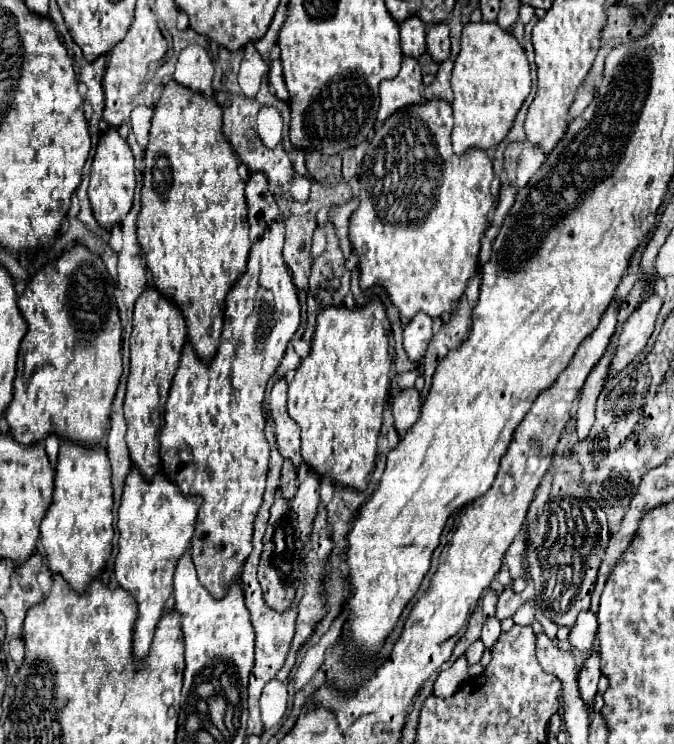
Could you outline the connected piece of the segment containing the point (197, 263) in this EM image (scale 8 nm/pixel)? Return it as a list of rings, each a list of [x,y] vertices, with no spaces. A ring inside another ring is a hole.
[[[174,80],[164,84],[160,100],[154,106],[148,146],[144,150],[142,208],[136,220],[136,232],[154,286],[180,306],[188,326],[188,340],[202,360],[210,360],[212,352],[218,348],[224,300],[232,284],[244,272],[250,252],[248,208],[244,198],[246,182],[240,180],[238,164],[240,160],[222,130],[222,106],[214,98],[194,92]]]

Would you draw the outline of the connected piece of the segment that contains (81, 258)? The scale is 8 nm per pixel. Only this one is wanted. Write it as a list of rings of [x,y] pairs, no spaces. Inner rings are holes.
[[[76,242],[72,250],[62,252],[52,266],[54,272],[48,272],[48,280],[44,280],[42,272],[36,272],[18,298],[18,308],[28,324],[28,332],[20,344],[14,398],[6,408],[6,420],[12,436],[20,444],[32,444],[48,434],[56,434],[60,438],[94,446],[100,444],[108,428],[112,400],[122,376],[122,326],[114,296],[114,280],[102,258],[92,254],[82,242]]]

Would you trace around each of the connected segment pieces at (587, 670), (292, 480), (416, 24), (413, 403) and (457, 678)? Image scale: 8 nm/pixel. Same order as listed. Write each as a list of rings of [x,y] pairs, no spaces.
[[[594,652],[582,666],[580,676],[578,676],[578,688],[580,688],[580,696],[584,700],[584,704],[588,708],[594,706],[594,696],[596,696],[596,686],[598,686],[598,678],[600,678],[600,660],[598,654]]]
[[[284,460],[284,466],[282,466],[282,474],[280,474],[280,490],[284,494],[286,500],[292,500],[294,492],[298,488],[298,476],[296,476],[296,468],[292,464],[292,460]]]
[[[410,16],[400,24],[400,42],[406,56],[420,56],[426,50],[426,24],[418,16]]]
[[[410,388],[410,390],[402,390],[394,402],[392,402],[392,412],[394,412],[394,426],[400,434],[408,432],[418,416],[420,416],[420,408],[422,408],[422,402],[420,402],[420,394],[416,388]]]
[[[462,654],[448,670],[444,670],[440,674],[440,678],[444,682],[436,682],[434,684],[434,694],[440,696],[440,698],[446,698],[446,696],[454,694],[470,678],[468,676],[468,660],[466,660],[466,656]]]

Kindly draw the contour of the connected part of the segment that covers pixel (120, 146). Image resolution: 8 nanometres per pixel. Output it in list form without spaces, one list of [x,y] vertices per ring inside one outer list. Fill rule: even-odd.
[[[108,128],[98,140],[96,156],[94,156],[92,170],[90,170],[90,188],[88,188],[94,218],[98,220],[100,226],[112,228],[114,224],[122,222],[122,218],[128,214],[132,206],[134,188],[136,188],[136,176],[134,176],[132,150],[128,142],[118,134],[116,128]]]

